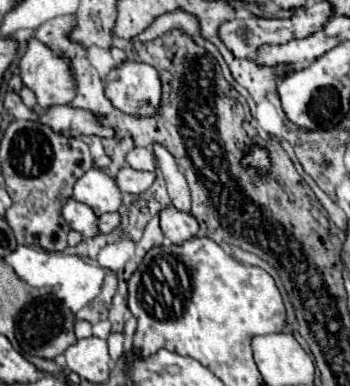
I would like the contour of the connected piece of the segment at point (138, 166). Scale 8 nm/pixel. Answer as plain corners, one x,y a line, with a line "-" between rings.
133,148
129,154
127,154
127,162
131,168
135,170
155,170
157,166
157,158
153,154
151,148

